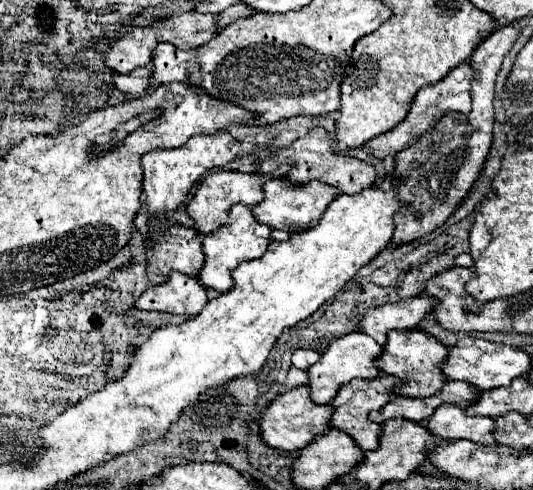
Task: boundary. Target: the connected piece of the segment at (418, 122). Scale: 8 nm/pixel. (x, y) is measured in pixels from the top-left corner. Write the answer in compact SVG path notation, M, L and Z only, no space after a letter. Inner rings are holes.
M469 60L461 66L457 66L453 72L449 72L441 82L433 84L433 86L425 86L421 88L421 92L417 92L413 104L411 104L411 112L407 114L407 118L393 130L385 132L383 136L373 138L369 144L365 144L367 148L373 150L375 158L385 158L393 152L399 152L411 144L415 144L415 140L425 134L427 130L431 130L435 126L435 122L449 110L459 110L459 112L469 112L471 110L471 96L469 96L469 82L473 78L473 70L469 66Z

